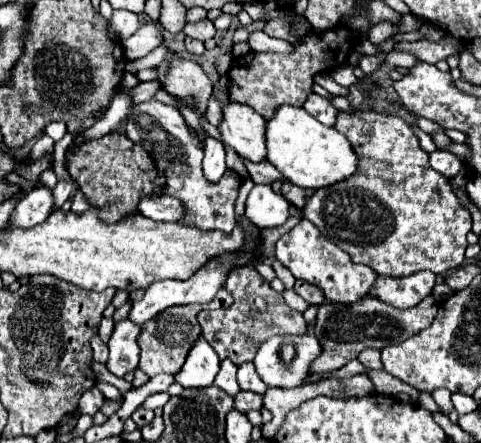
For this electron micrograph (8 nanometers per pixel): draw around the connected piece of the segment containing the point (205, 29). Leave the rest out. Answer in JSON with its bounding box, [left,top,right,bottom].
[182,19,216,41]

